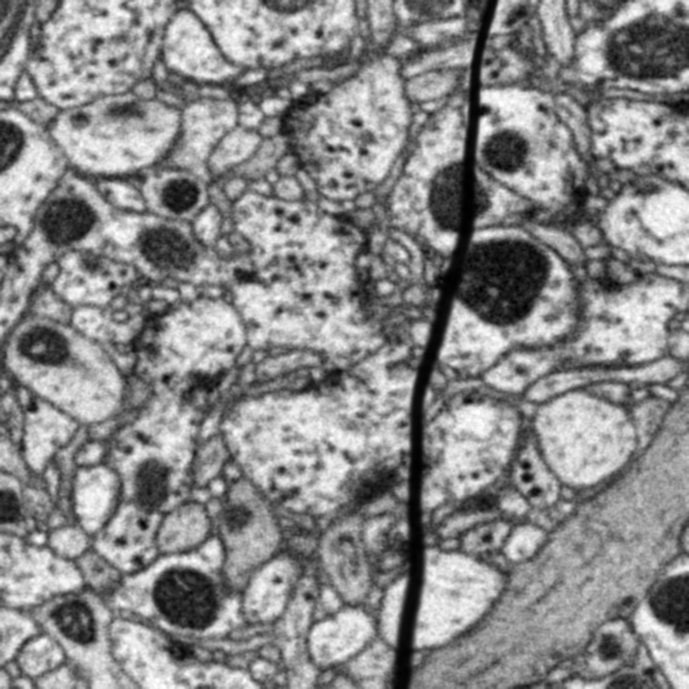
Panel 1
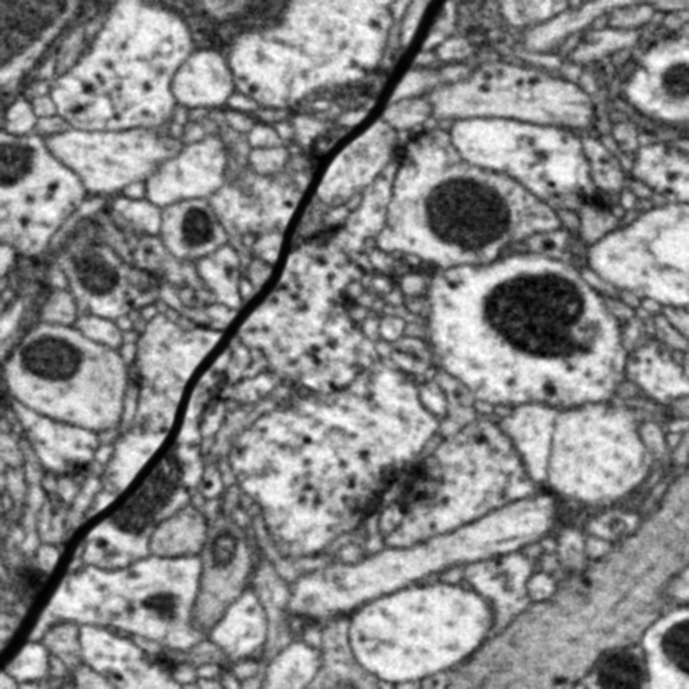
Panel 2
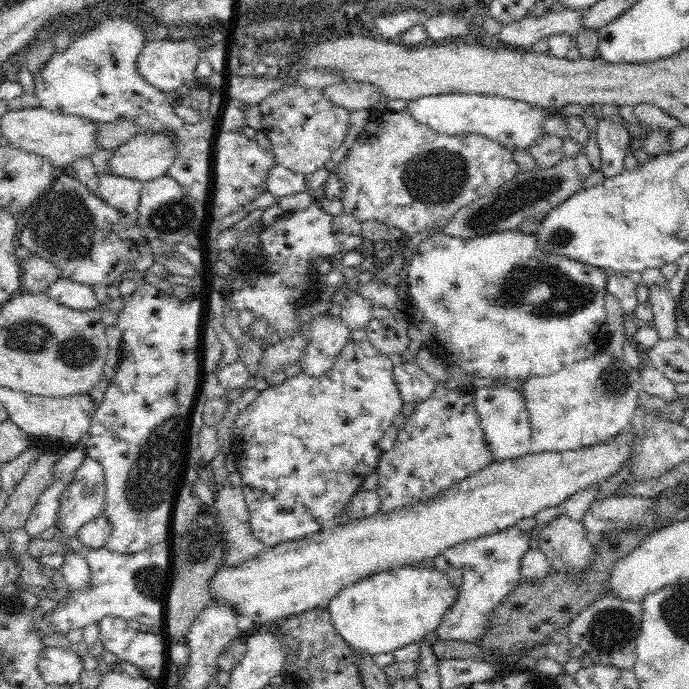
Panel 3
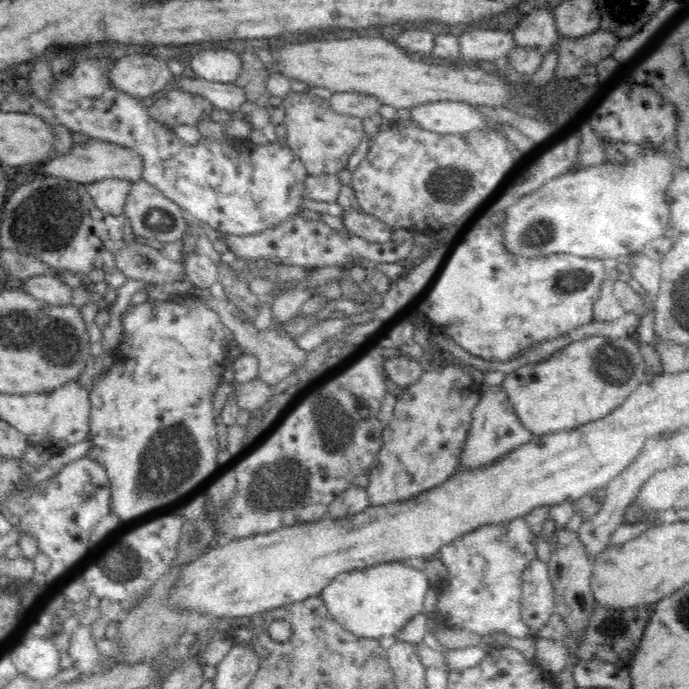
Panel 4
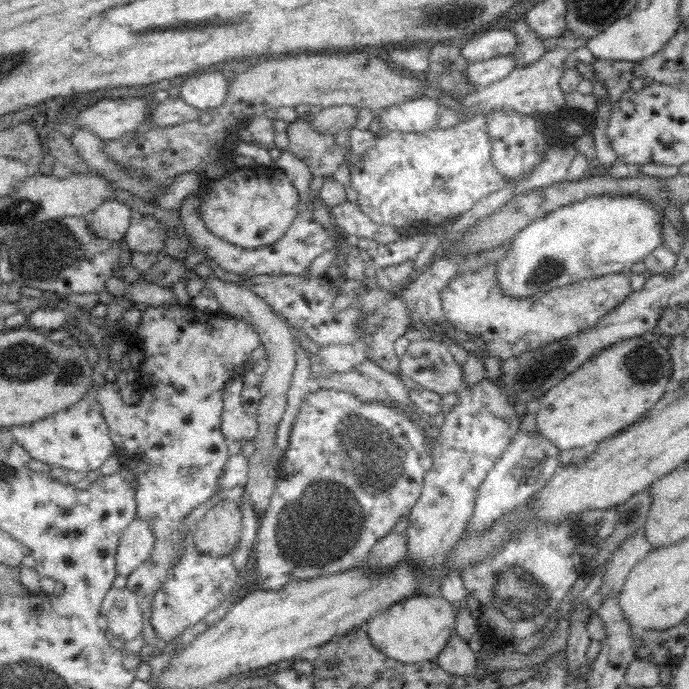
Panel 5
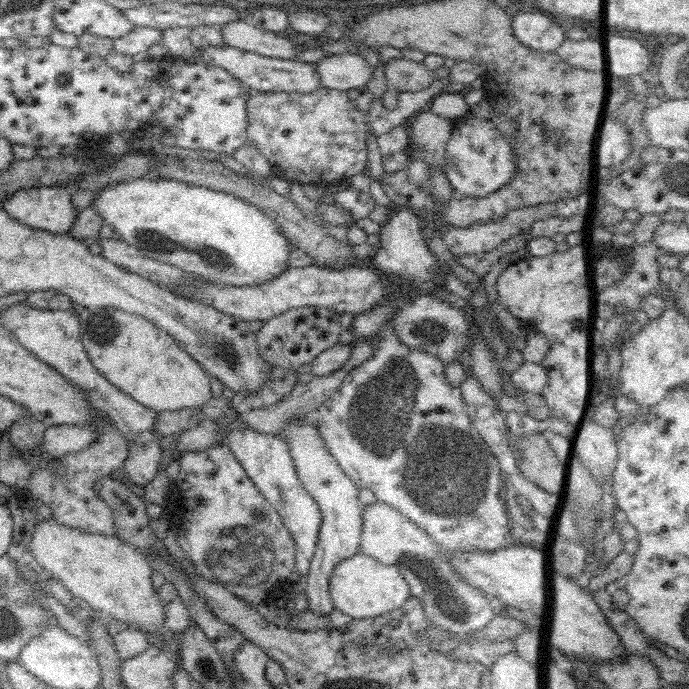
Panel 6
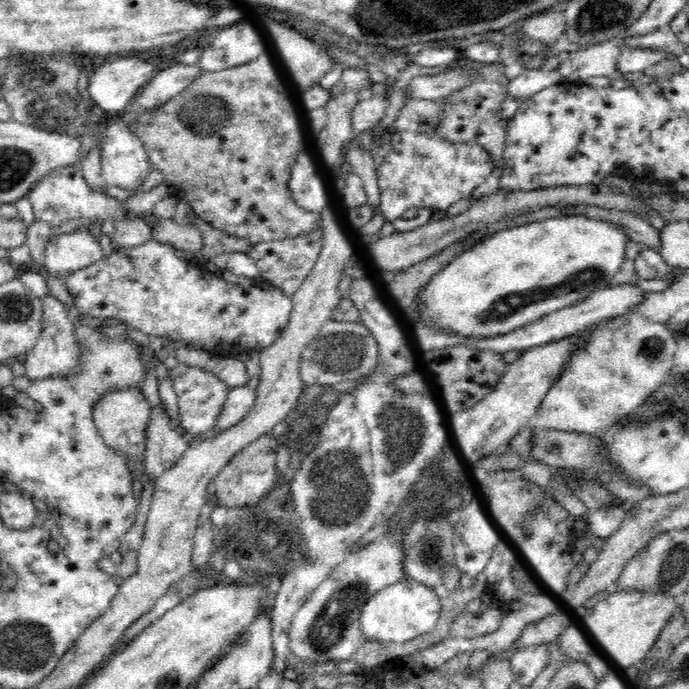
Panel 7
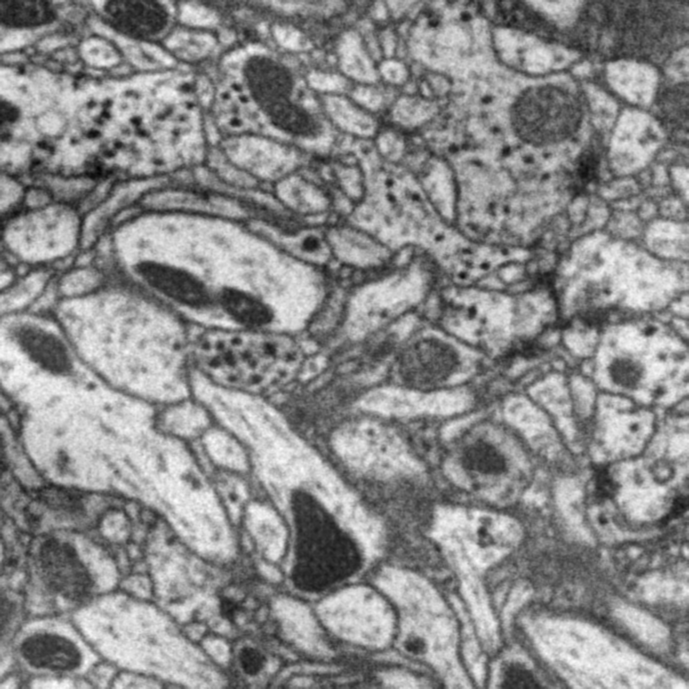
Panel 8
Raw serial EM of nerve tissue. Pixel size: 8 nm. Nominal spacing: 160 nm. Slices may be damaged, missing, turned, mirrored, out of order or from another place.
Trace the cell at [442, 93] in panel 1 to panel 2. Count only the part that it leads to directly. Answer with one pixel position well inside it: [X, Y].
[406, 114]

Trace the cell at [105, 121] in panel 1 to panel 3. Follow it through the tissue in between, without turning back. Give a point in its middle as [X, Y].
[61, 139]

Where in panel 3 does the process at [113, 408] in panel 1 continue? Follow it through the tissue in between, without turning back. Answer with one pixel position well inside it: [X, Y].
[37, 346]

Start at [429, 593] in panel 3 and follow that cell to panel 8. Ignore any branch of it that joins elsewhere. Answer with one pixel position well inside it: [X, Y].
[358, 615]

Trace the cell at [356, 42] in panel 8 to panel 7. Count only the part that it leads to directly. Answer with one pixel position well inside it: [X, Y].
[165, 556]

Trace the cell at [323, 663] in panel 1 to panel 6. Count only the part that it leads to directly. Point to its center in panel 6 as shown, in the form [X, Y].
[518, 688]

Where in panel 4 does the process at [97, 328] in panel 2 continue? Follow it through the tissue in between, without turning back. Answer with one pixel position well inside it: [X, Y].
[50, 289]

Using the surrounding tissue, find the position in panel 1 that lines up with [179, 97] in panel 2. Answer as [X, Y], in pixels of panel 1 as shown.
[154, 75]

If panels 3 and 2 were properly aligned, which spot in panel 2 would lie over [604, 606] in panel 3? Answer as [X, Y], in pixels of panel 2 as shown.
[614, 641]

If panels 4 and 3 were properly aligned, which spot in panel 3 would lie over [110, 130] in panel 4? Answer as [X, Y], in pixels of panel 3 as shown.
[115, 125]

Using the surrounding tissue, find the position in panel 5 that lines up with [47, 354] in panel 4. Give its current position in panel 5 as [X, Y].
[66, 390]

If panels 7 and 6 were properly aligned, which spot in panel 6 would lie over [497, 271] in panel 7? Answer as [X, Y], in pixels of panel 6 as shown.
[250, 235]

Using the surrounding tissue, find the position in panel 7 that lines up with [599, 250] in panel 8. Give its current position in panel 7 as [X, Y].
[144, 249]

